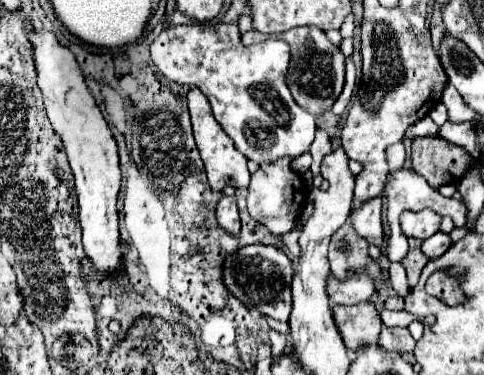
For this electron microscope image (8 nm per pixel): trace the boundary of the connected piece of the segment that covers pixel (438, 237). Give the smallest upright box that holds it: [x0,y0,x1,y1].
[422,233,452,259]

